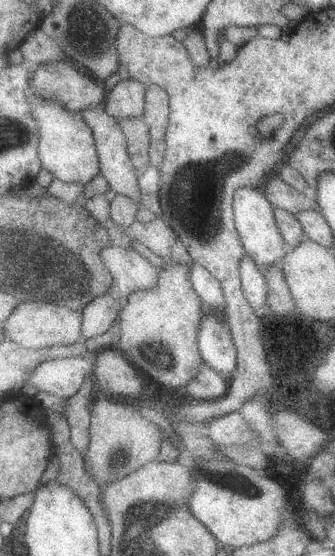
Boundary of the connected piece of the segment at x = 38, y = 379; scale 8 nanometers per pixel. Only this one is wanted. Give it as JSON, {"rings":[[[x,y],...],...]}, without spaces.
{"rings":[[[53,359],[45,361],[35,375],[31,377],[31,385],[39,391],[47,391],[49,395],[61,397],[63,401],[75,397],[83,385],[95,375],[95,359]]]}

